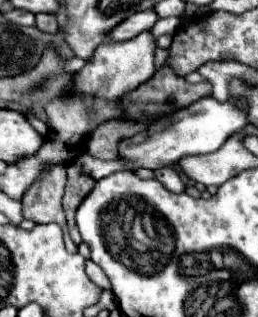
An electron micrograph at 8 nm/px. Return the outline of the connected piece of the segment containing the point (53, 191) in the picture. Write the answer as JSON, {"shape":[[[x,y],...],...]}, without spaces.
{"shape":[[[65,166],[47,168],[21,200],[23,202],[23,218],[33,220],[35,224],[49,224],[49,222],[59,224],[63,228],[67,250],[71,254],[75,254],[77,246],[73,244],[73,240],[67,232],[65,214],[63,214],[63,208],[61,208],[65,178],[67,178]]]}

